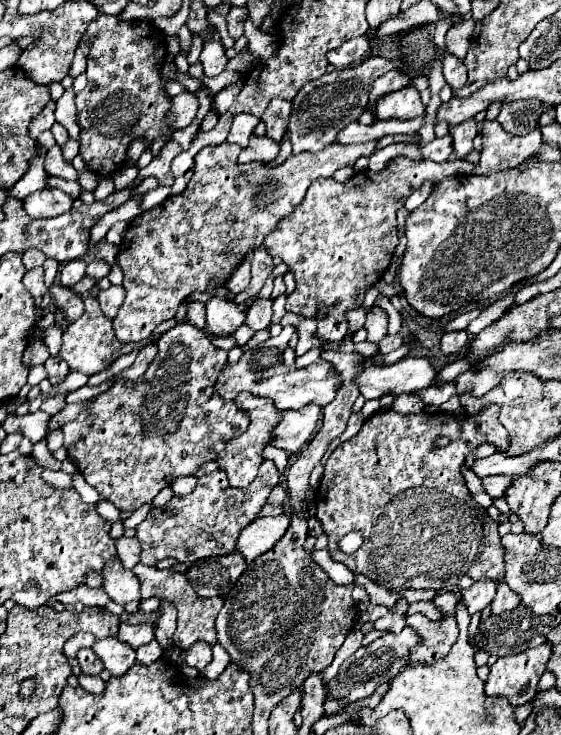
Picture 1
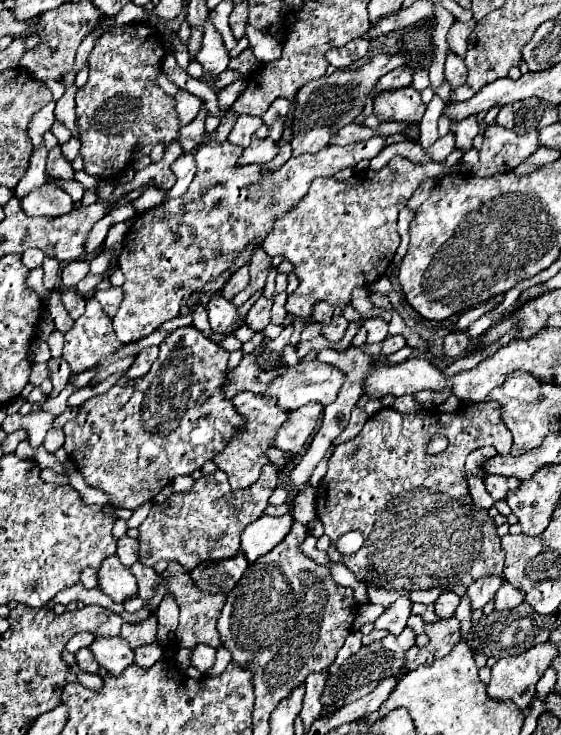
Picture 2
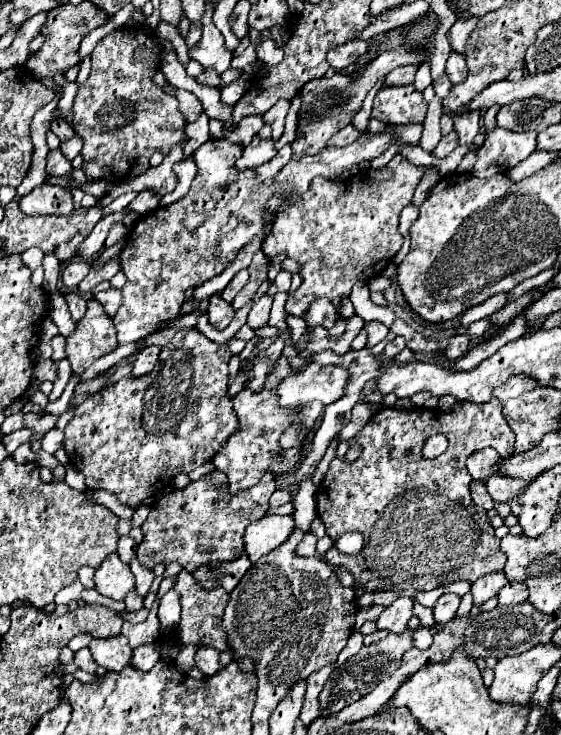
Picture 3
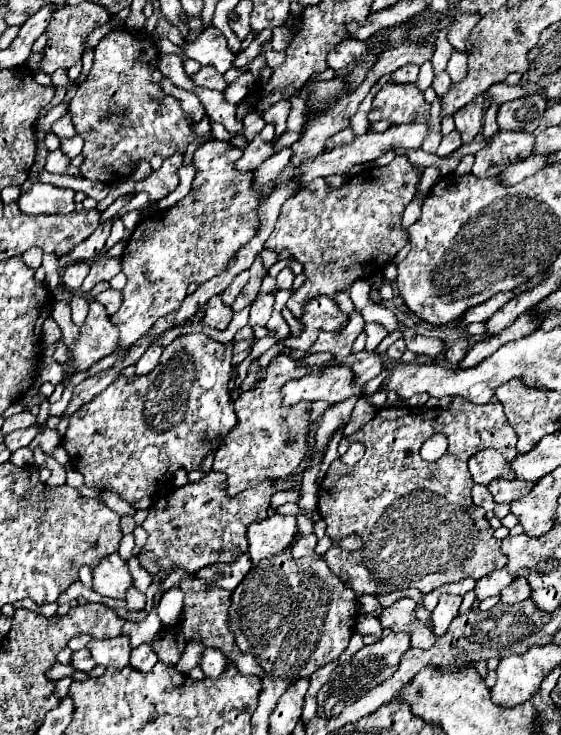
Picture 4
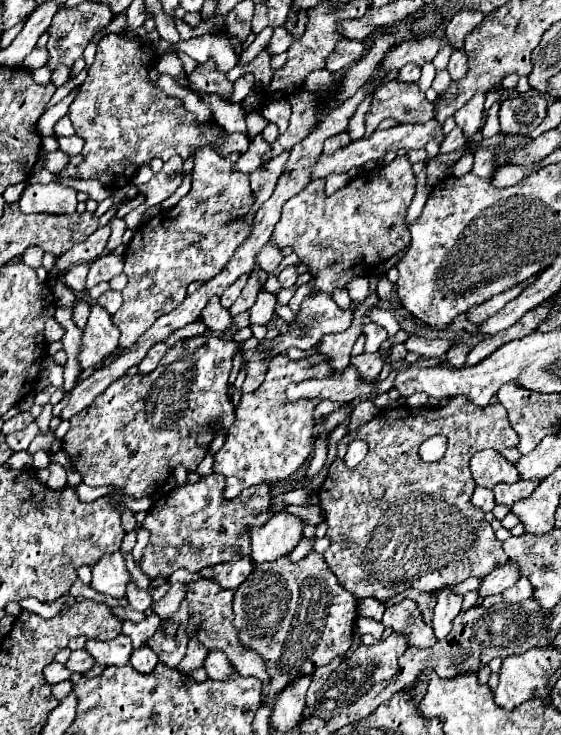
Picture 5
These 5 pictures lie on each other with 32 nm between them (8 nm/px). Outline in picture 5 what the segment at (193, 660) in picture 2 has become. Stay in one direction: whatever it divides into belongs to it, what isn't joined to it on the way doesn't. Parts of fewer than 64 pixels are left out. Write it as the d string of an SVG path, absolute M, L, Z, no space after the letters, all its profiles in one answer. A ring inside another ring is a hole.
M208 650L208 656L204 660L204 670L212 680L226 680L232 672L232 664L228 664L228 658L224 656L224 652Z

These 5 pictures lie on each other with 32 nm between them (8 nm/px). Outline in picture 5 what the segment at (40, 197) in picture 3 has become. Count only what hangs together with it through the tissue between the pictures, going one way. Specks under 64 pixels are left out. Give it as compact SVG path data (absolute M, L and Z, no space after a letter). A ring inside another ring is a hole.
M30 184L18 200L24 214L72 214L76 204L76 190L60 184Z

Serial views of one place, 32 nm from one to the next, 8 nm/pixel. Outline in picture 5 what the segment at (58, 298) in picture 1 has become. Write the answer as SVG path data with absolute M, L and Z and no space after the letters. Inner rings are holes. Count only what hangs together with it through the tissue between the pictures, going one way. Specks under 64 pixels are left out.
M76 300L76 306L72 308L72 312L74 312L74 324L78 326L78 328L84 328L84 324L86 324L86 318L88 318L88 302L86 300Z

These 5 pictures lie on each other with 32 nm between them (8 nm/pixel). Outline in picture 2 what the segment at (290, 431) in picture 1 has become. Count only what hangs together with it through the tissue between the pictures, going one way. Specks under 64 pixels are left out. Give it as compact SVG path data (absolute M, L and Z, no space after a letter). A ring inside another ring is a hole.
M308 404L286 414L286 422L278 430L278 448L288 454L302 452L306 440L316 428L316 420L322 412L322 404Z

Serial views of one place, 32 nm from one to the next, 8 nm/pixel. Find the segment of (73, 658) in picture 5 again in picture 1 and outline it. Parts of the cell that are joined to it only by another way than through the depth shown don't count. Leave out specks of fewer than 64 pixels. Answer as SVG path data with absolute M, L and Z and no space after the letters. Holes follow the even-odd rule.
M82 648L78 652L78 662L80 662L82 674L88 674L88 676L100 676L100 672L104 670L104 664L98 660L92 648Z

